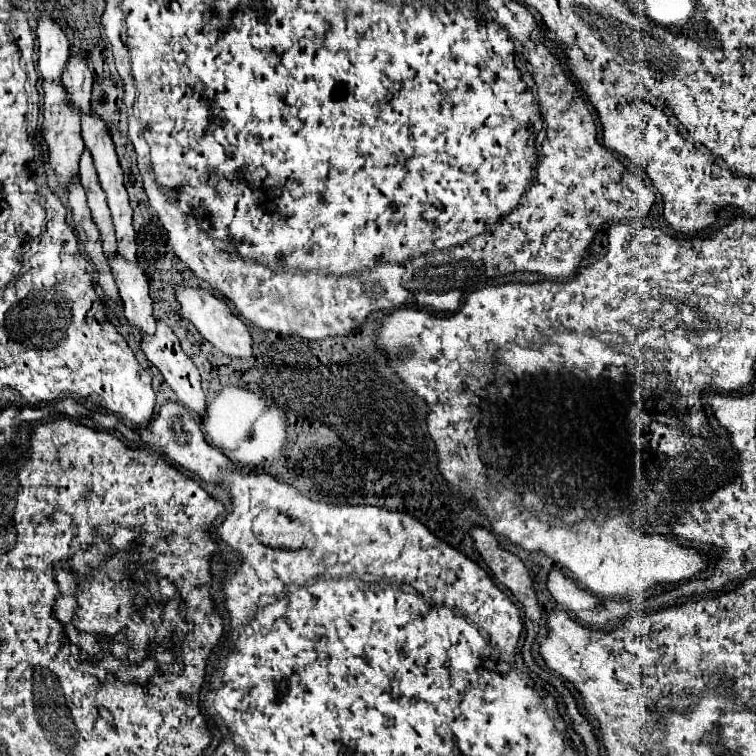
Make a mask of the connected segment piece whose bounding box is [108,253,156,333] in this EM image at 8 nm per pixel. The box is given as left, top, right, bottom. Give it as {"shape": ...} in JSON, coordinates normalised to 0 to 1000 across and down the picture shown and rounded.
{"shape":[[[159,335],[143,337],[159,393],[164,398],[167,422],[190,440],[201,440],[206,422],[201,417],[201,396],[196,390],[196,366],[177,345],[167,345]]]}

